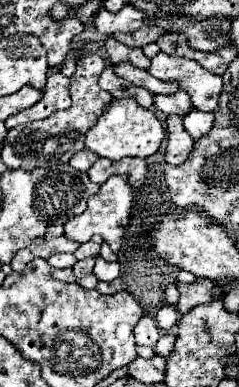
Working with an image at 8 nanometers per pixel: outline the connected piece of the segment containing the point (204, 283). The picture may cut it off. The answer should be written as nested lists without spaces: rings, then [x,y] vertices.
[[[197,279],[195,283],[191,285],[185,285],[185,283],[177,283],[179,287],[179,303],[177,303],[177,311],[183,315],[183,313],[189,313],[191,309],[195,309],[197,305],[207,305],[213,297],[213,281],[209,279]]]

